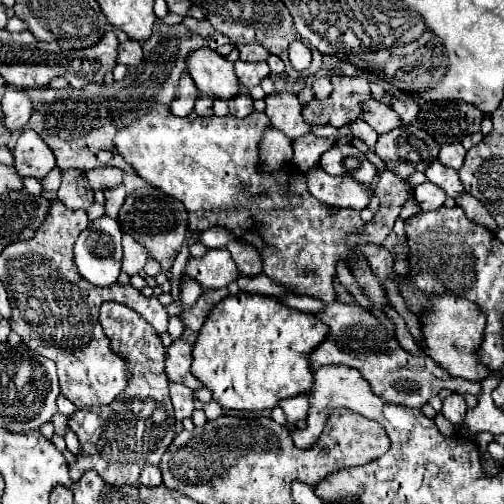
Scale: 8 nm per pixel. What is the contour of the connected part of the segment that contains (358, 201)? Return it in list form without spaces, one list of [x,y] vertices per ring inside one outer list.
[[[320,167],[310,169],[306,175],[308,175],[308,191],[328,207],[340,207],[340,209],[350,207],[362,211],[364,207],[368,207],[374,195],[368,185],[362,185],[348,175],[332,177]]]

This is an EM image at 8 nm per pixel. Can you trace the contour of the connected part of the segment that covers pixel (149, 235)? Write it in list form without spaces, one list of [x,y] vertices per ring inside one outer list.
[[[144,185],[126,197],[118,215],[118,223],[122,233],[132,235],[148,251],[148,255],[160,263],[162,271],[172,269],[174,259],[186,239],[186,211],[180,201],[172,201],[152,185]]]

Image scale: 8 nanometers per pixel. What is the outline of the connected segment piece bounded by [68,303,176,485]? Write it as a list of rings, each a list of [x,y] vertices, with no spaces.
[[[120,303],[102,305],[102,329],[110,339],[110,349],[128,363],[128,385],[110,405],[76,409],[68,417],[68,427],[80,441],[80,453],[74,463],[80,463],[86,471],[94,469],[110,485],[136,485],[142,467],[158,465],[176,435],[176,419],[164,375],[164,345],[152,325]]]

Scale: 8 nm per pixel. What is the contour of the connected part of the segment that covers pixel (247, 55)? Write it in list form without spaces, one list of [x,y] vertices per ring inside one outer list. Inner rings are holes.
[[[252,43],[252,45],[236,45],[240,59],[242,61],[266,61],[268,59],[268,51],[264,51],[264,47]]]

